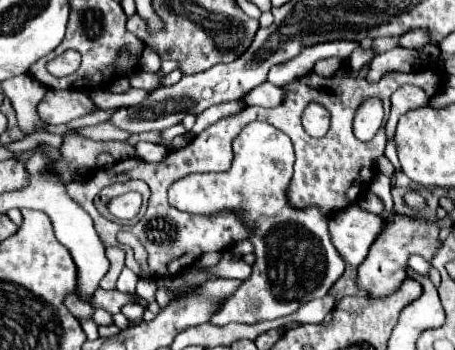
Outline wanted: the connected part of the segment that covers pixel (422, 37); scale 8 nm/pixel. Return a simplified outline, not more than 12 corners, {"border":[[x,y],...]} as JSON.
{"border":[[416,29],[400,37],[398,45],[416,49],[429,43],[429,35]]}

